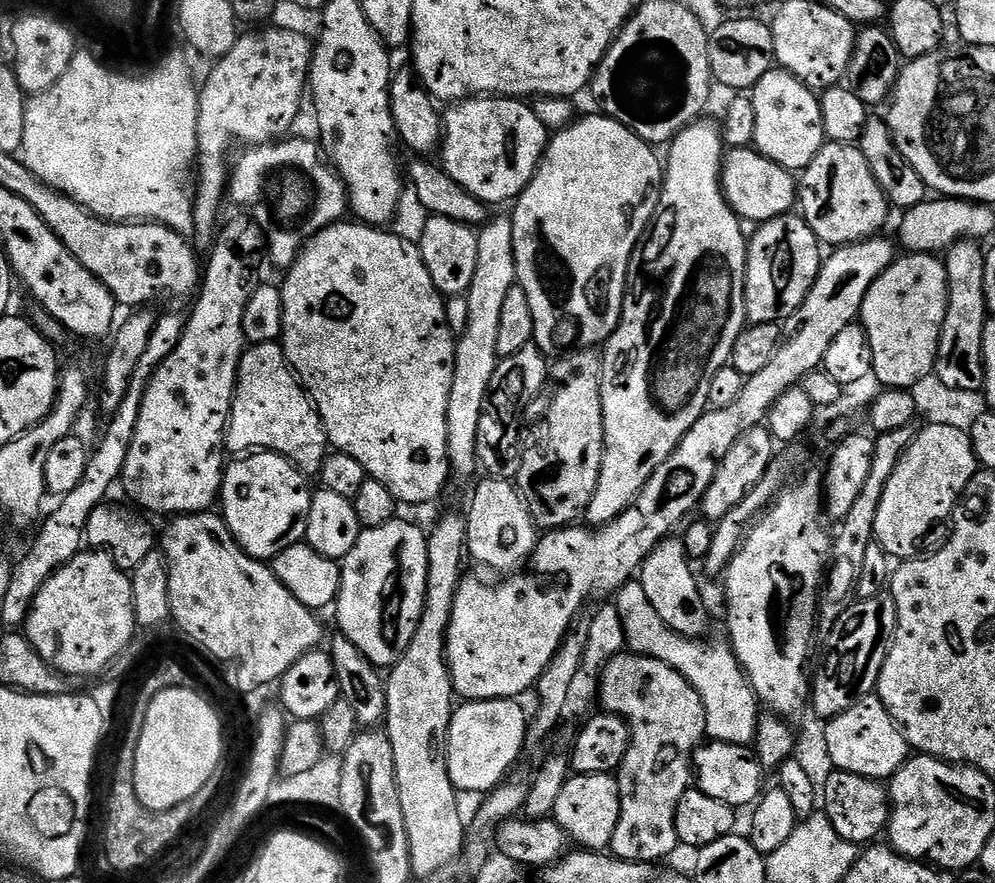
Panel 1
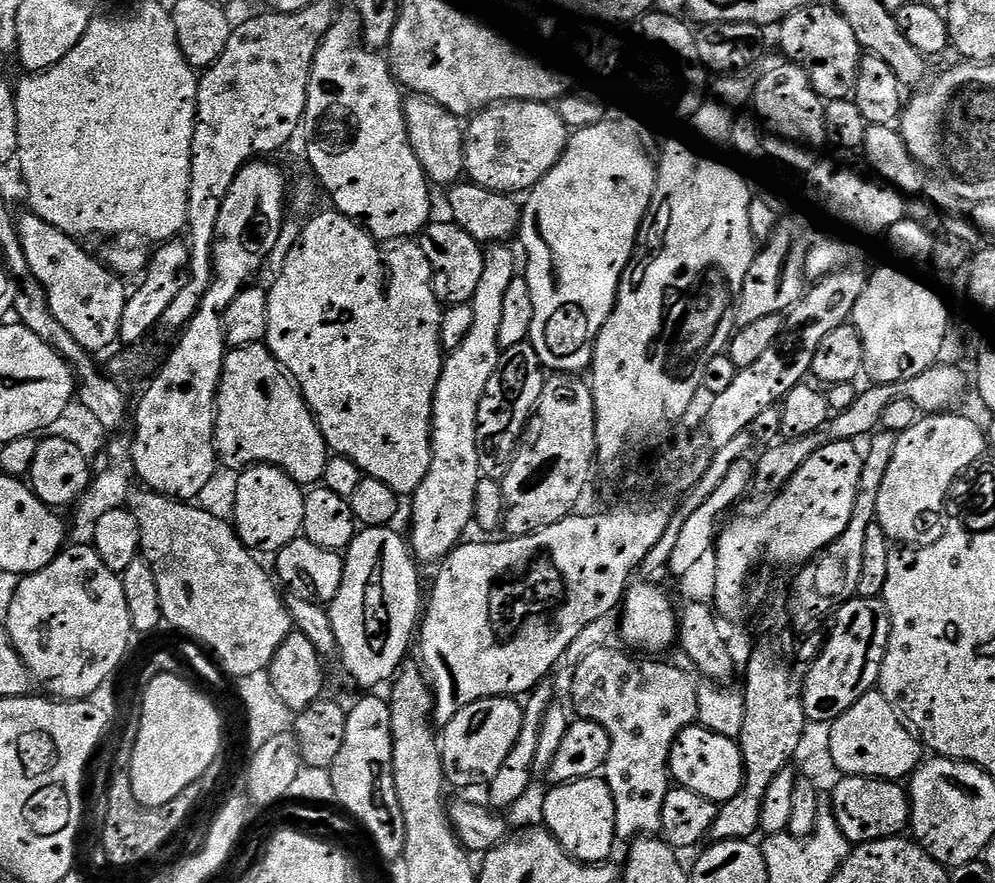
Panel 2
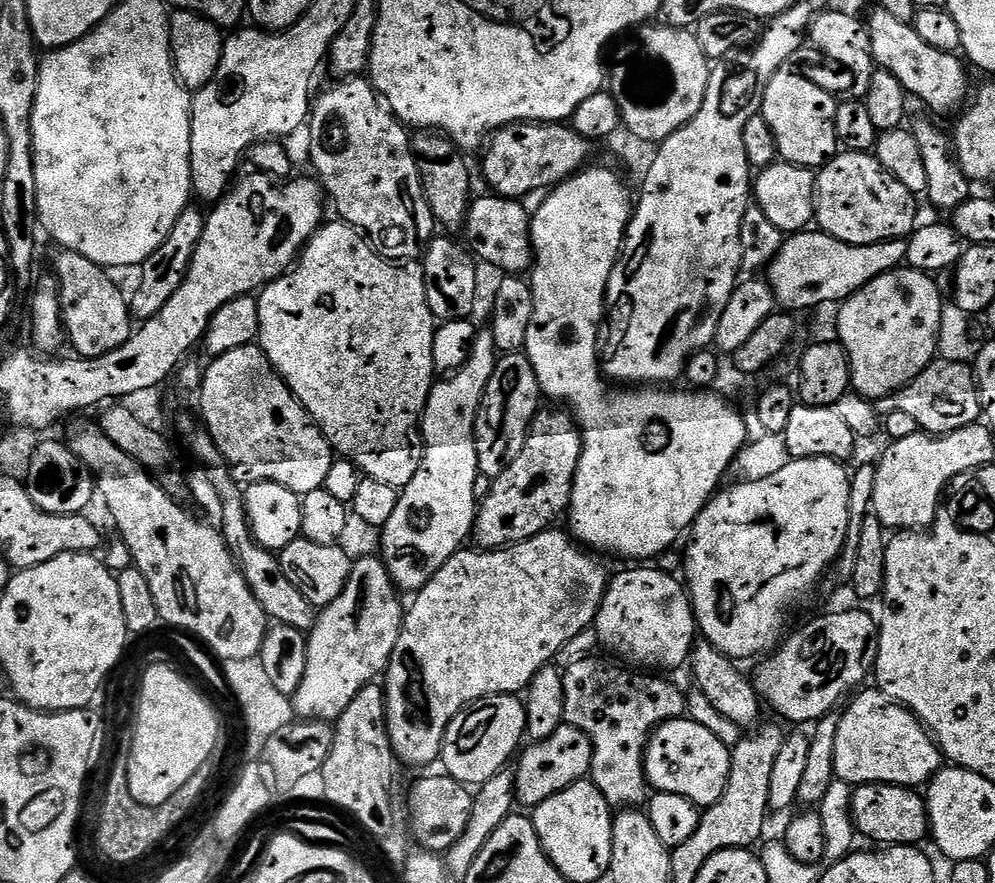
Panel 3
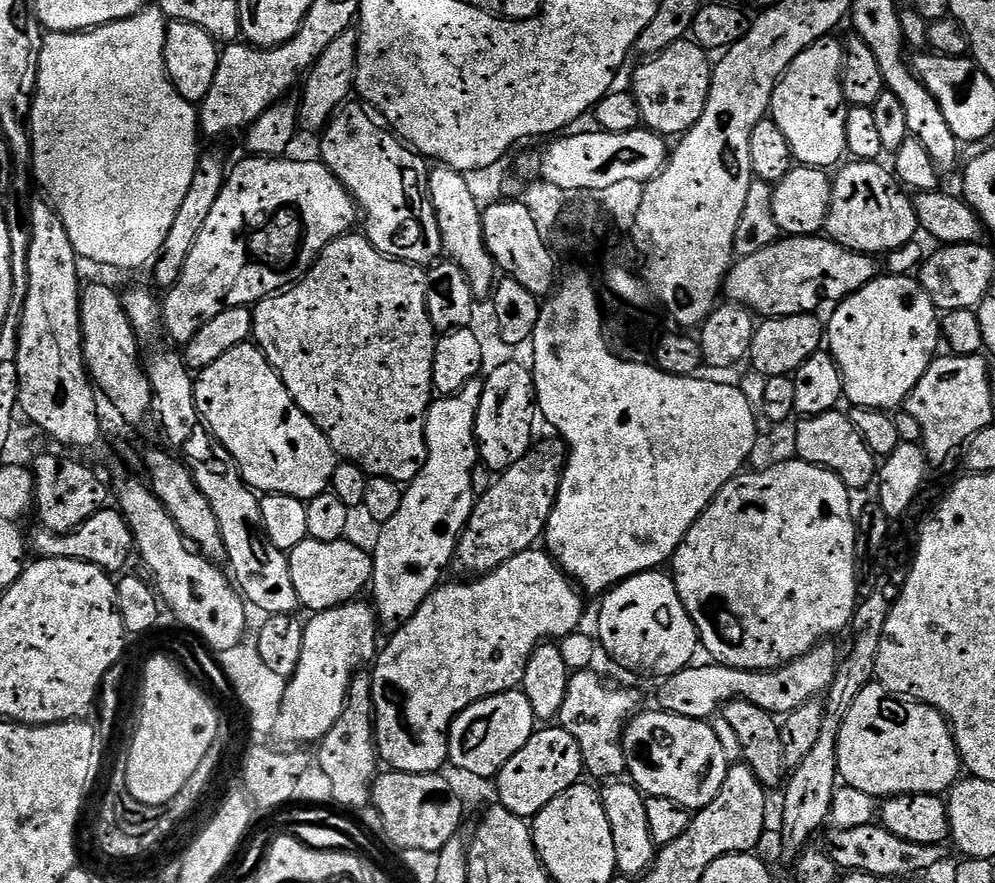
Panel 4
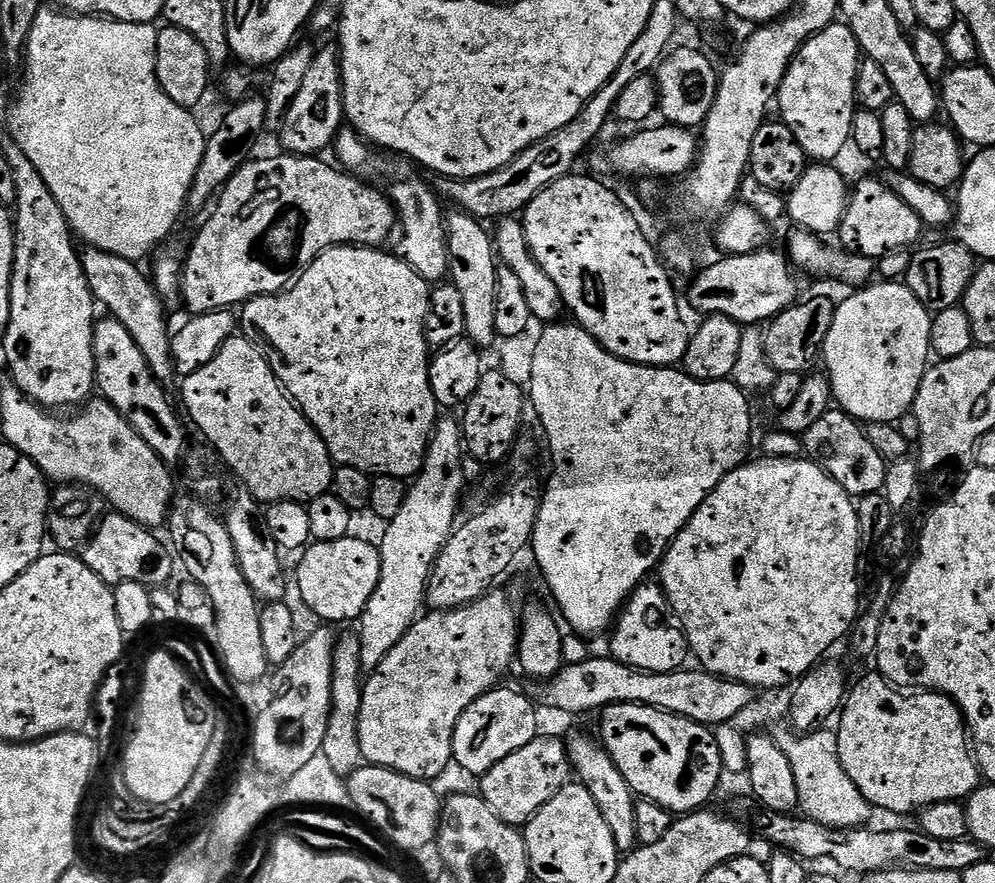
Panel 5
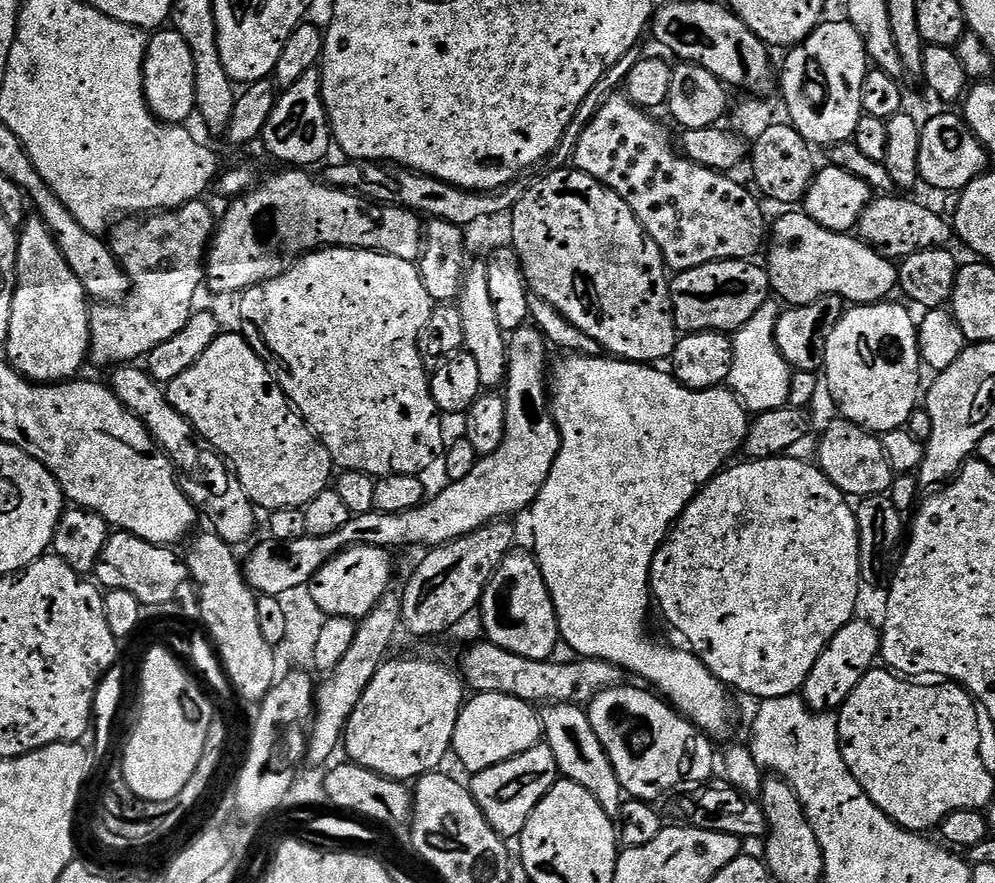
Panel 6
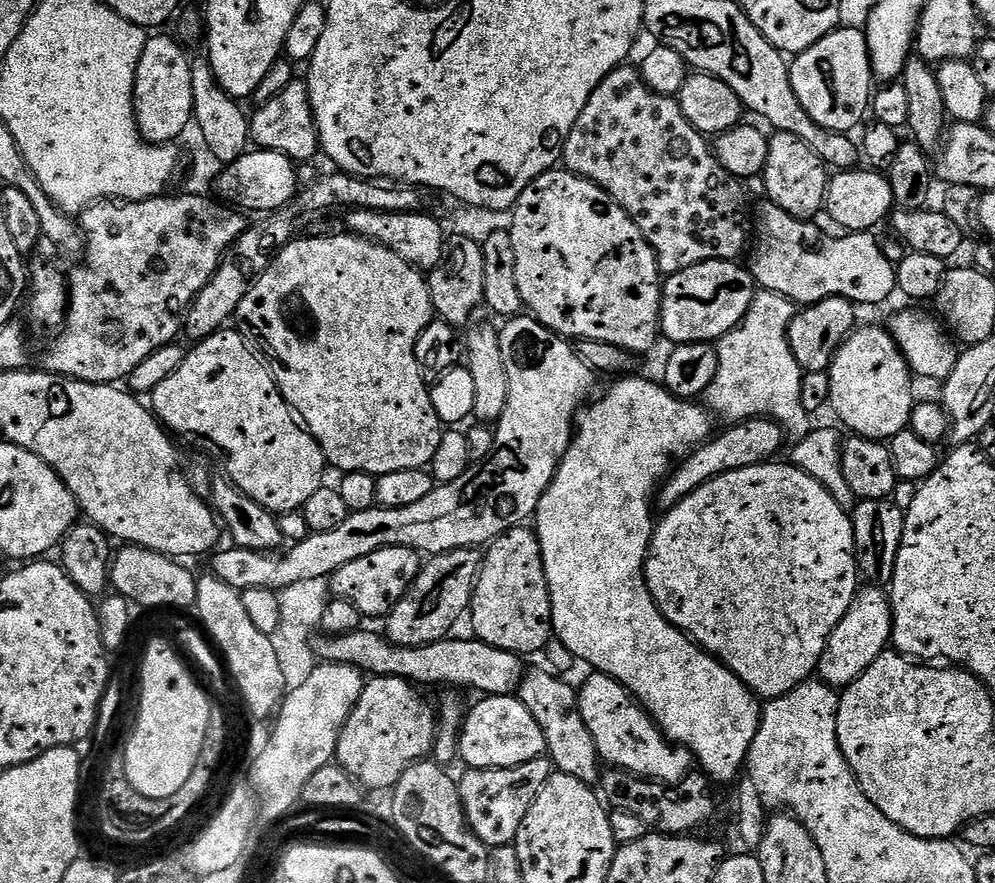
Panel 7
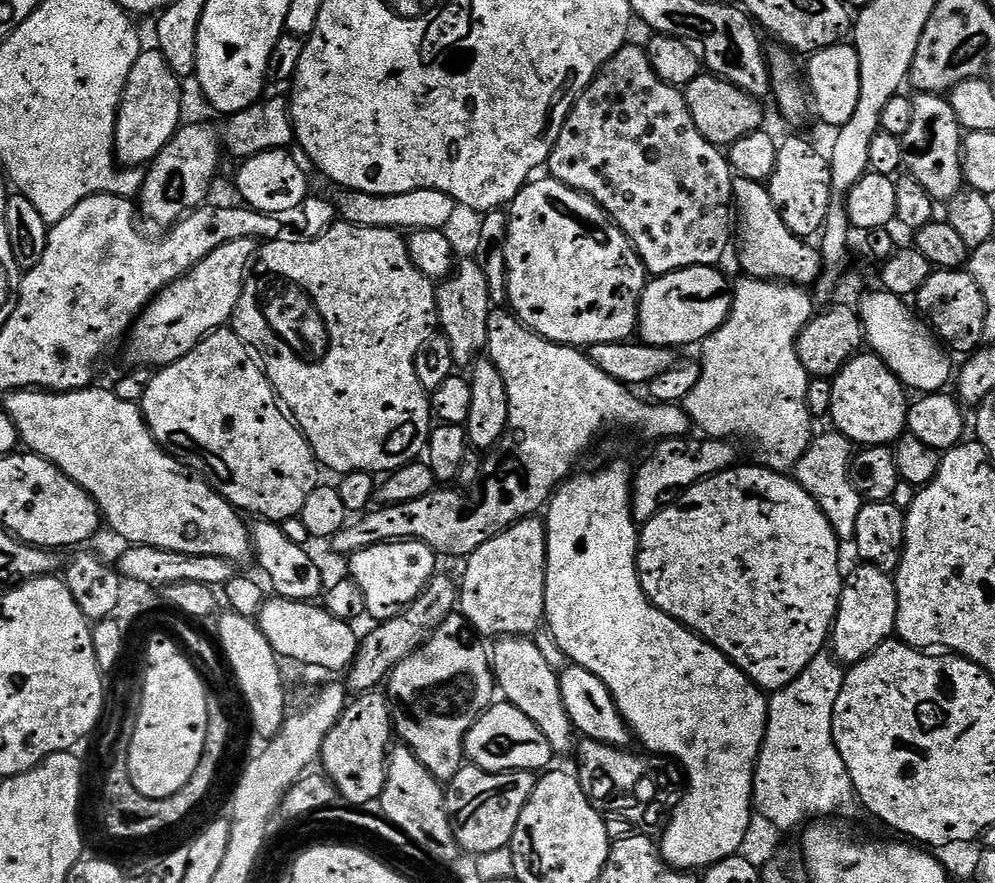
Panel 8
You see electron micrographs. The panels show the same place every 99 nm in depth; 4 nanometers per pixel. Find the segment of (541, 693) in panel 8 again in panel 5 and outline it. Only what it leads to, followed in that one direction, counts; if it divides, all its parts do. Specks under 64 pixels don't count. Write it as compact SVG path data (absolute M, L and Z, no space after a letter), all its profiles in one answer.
M572 732L566 736L568 762L575 779L586 790L590 790L590 798L594 798L598 810L602 810L602 818L606 818L606 826L610 826L610 834L614 834L617 853L627 854L637 847L634 830L634 806L637 797L626 778L622 778L622 770L614 766L608 751L593 737L592 740L584 732Z

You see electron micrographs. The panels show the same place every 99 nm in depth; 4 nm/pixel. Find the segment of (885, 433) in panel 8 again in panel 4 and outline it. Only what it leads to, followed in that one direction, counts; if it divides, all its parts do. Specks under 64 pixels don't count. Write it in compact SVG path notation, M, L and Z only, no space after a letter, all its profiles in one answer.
M877 275L862 290L846 296L835 305L832 317L826 320L826 348L836 360L843 380L843 395L849 405L857 408L882 408L896 410L907 401L908 396L918 386L922 374L937 359L936 347L942 344L942 320L938 309L926 294L915 275Z

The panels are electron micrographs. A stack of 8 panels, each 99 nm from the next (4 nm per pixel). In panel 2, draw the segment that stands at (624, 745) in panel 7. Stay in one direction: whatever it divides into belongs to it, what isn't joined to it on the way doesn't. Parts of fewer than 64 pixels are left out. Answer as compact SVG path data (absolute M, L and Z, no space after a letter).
M693 726L682 730L672 743L668 771L679 787L694 790L694 794L702 794L702 798L710 798L719 806L738 794L744 781L744 759L740 745L733 737L714 734L703 726Z

